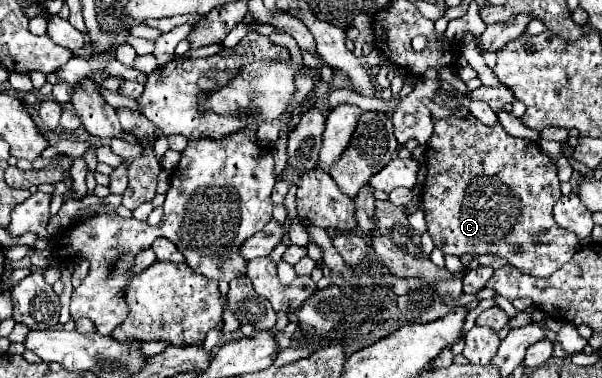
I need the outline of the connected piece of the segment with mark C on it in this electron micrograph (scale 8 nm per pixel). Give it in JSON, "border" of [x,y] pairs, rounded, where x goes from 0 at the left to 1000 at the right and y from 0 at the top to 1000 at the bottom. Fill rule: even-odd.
{"border":[[[749,302],[736,317],[723,317],[723,344],[709,386],[709,476],[703,487],[699,540],[709,614],[739,677],[819,672],[885,735],[909,735],[958,667],[962,635],[939,603],[929,603],[915,571],[922,534],[932,524],[929,471],[919,423],[899,402],[892,376],[846,360],[832,328],[806,333],[786,302],[776,312]]]}

